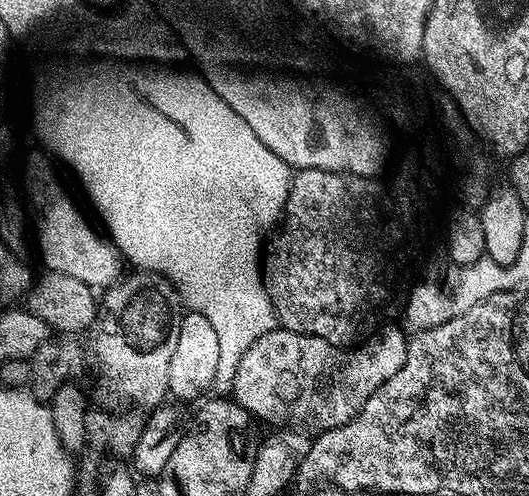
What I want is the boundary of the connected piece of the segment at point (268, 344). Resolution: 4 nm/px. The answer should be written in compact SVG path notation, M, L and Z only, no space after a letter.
M279 326L275 328L274 331L264 334L264 338L252 342L252 346L248 346L248 354L244 354L244 358L240 358L240 366L236 366L236 378L234 379L232 399L235 403L239 404L244 411L249 412L255 421L263 420L266 424L278 424L274 426L304 426L300 424L307 424L310 428L318 428L317 430L342 428L362 411L363 406L365 406L373 396L378 395L378 389L383 388L383 386L406 365L408 359L408 336L405 331L402 332L386 332L375 344L370 344L367 348L355 347L353 350L347 350L345 347L329 344L324 338L316 338L315 336L300 334L299 332L290 332L288 329Z

